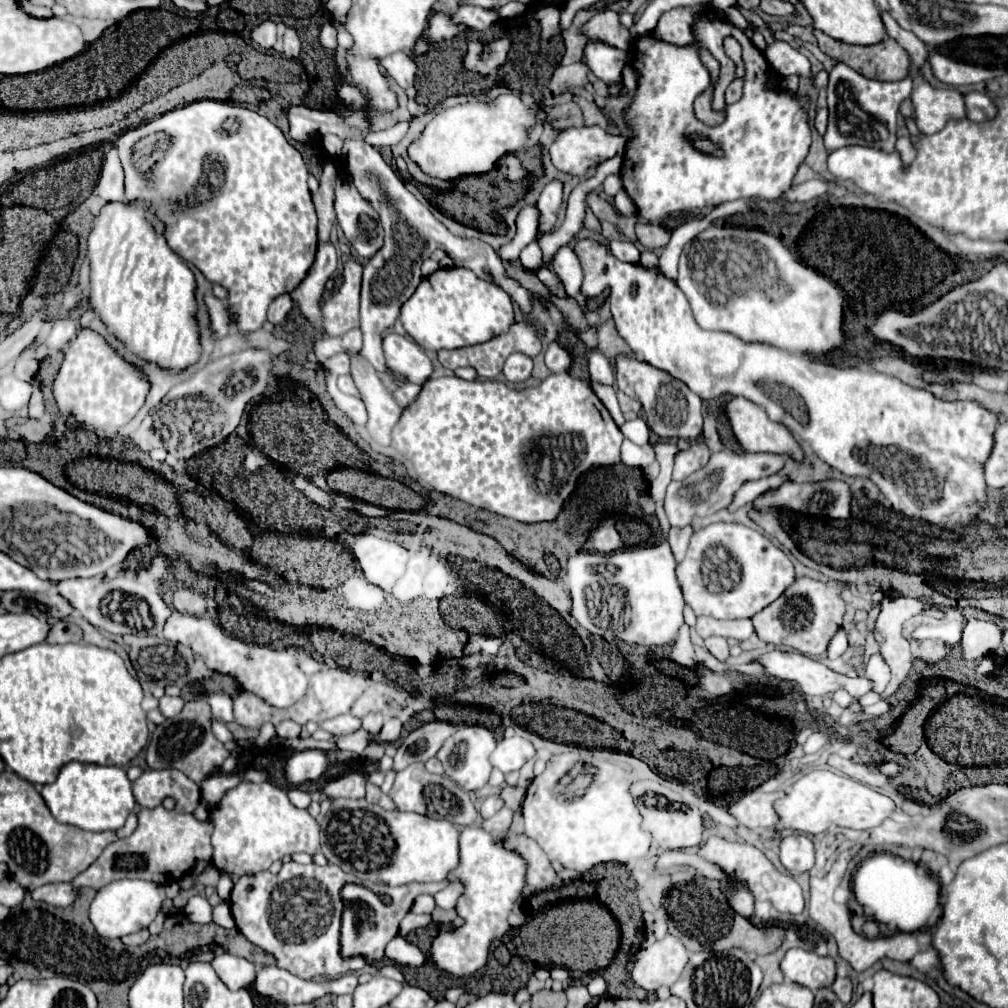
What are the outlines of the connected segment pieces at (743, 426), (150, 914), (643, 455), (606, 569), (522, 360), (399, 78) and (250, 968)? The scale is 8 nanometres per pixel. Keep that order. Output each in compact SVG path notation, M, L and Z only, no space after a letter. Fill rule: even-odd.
M735 396L735 398L731 398L723 404L723 412L725 412L725 416L731 424L731 430L733 430L735 438L739 440L739 444L745 452L771 452L771 454L785 454L785 456L791 454L797 460L803 458L801 446L791 436L791 432L783 424L775 424L773 420L769 420L767 412L761 406L749 402L741 396Z
M129 878L115 880L97 892L95 900L91 902L89 914L91 914L91 922L95 930L99 932L99 936L123 938L127 934L135 934L147 928L155 920L157 912L161 910L163 900L165 900L165 890L161 884L147 882L147 880L129 880Z
M623 440L623 446L621 446L621 462L623 462L623 464L645 468L645 466L649 466L653 460L656 460L656 456L650 444L643 446L643 450L641 450L641 448L637 448L631 440Z
M667 542L651 548L619 550L611 554L581 552L569 558L566 568L557 578L571 592L573 618L591 634L599 634L605 640L609 636L621 638L629 644L663 646L677 638L683 624L683 594L675 576L675 560ZM619 584L619 586L609 586ZM625 600L631 600L631 608Z
M513 352L507 360L505 360L505 368L503 374L509 382L523 382L531 376L533 370L533 360L523 354L523 352Z
M395 52L395 54L381 58L381 66L407 92L409 98L415 98L415 86L413 86L415 62L407 52Z
M223 954L223 956L217 956L211 962L211 966L215 968L217 976L225 982L229 990L241 990L255 982L255 966L245 958Z

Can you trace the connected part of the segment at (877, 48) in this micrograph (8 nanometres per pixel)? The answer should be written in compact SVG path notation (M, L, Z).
M813 30L819 48L833 60L847 64L855 72L873 80L901 80L907 76L909 56L891 38L881 40L871 46L853 46L829 38L827 34Z

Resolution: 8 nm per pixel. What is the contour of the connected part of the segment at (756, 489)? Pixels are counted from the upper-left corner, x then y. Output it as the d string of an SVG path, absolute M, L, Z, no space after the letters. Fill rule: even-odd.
M775 474L775 476L771 476L771 478L761 478L761 480L755 480L755 482L747 482L747 484L743 484L743 486L739 488L739 492L735 494L735 500L733 500L733 504L729 506L729 510L737 510L737 508L741 508L743 504L753 502L753 500L755 500L757 496L761 496L763 492L773 490L773 488L779 488L779 486L785 484L785 482L789 482L789 476L779 476L779 474Z

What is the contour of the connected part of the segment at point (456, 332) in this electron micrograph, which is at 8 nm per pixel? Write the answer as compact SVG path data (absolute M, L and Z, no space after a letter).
M439 268L437 272L433 272L431 276L425 276L421 280L421 284L417 286L415 294L401 306L399 312L399 320L405 328L405 332L425 350L453 350L453 348L463 348L463 346L473 346L473 344L481 344L491 340L493 336L509 330L509 326L513 324L513 304L511 298L507 296L507 292L503 292L497 284L483 280L479 276L475 276L475 272L467 270L467 268Z

